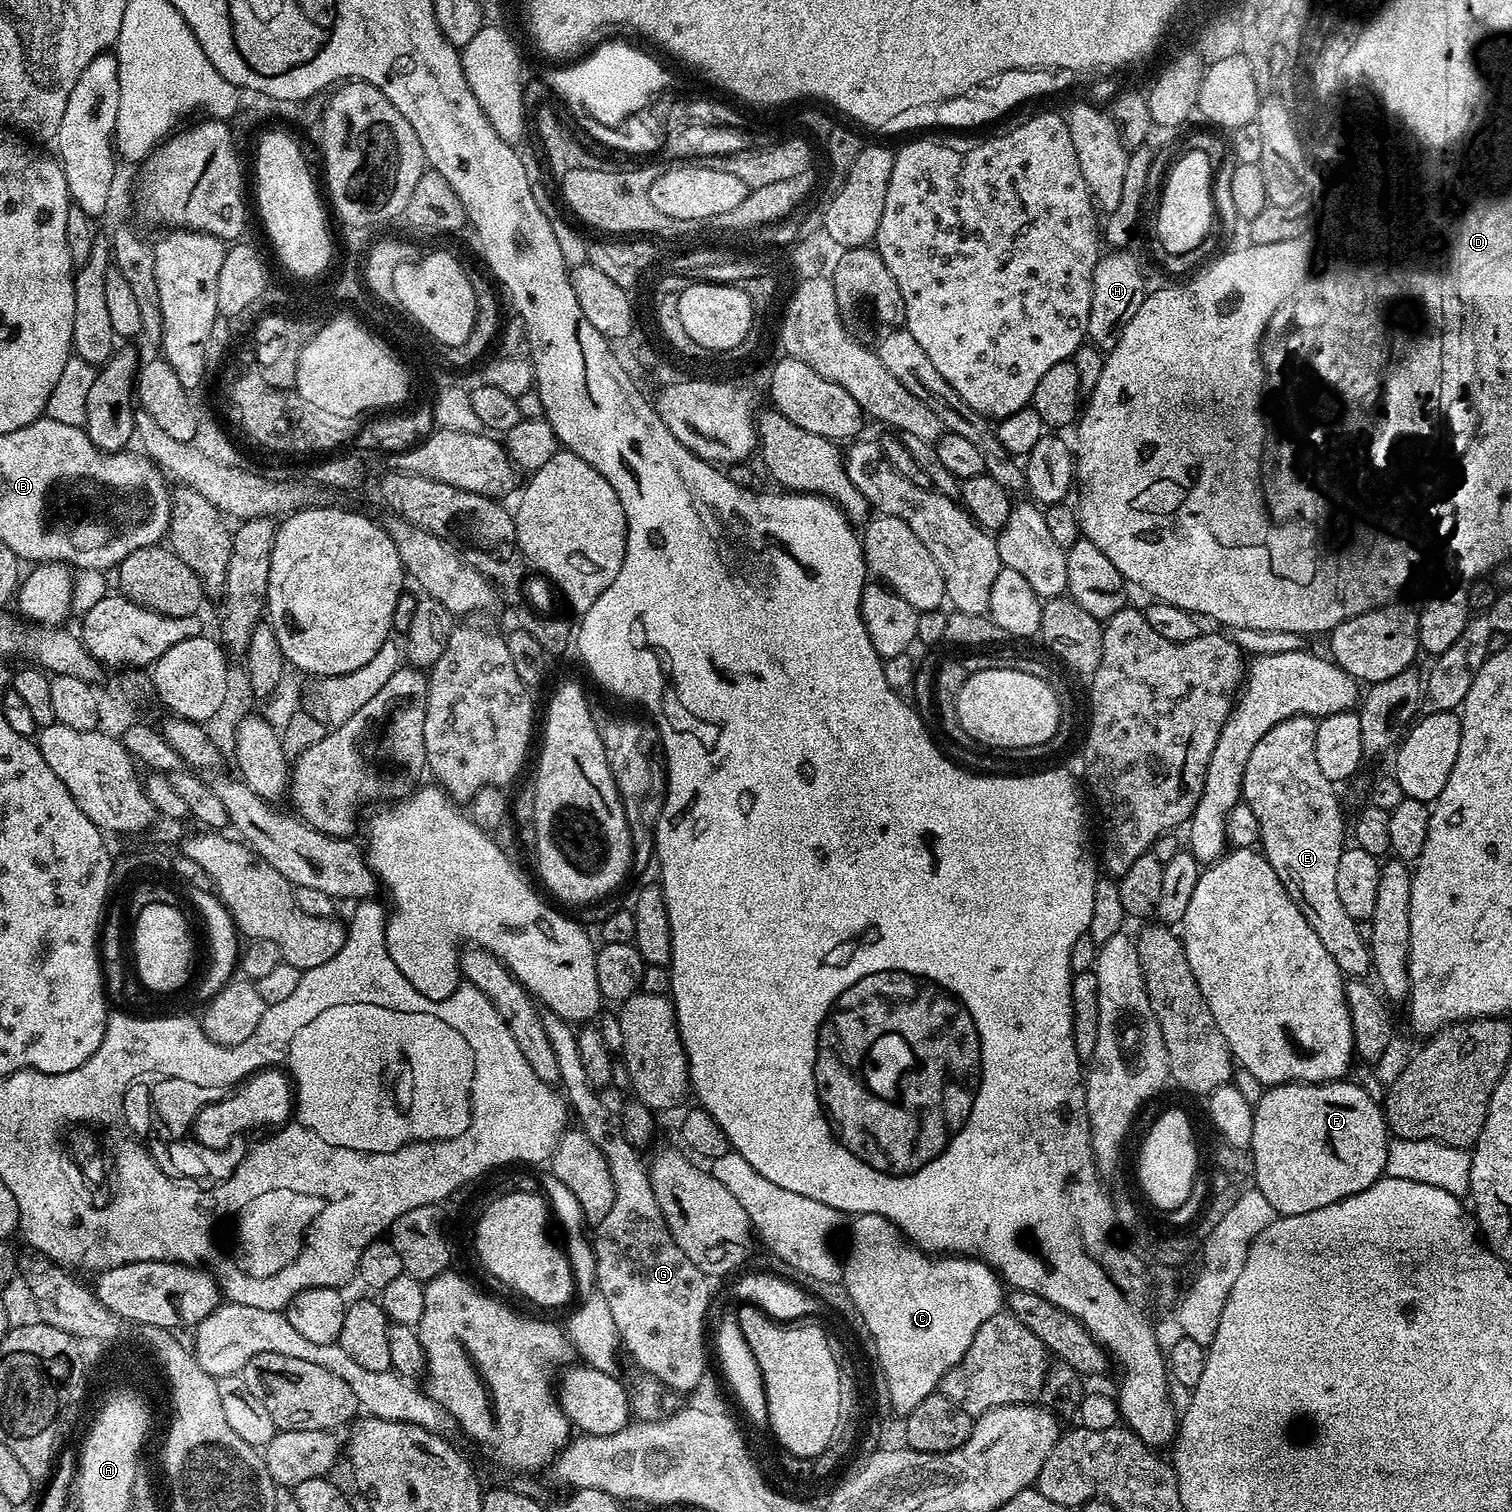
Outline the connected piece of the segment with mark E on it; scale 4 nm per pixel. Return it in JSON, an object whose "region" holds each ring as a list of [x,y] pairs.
{"region":[[[1298,715],[1275,724],[1261,738],[1258,746],[1250,750],[1244,771],[1242,796],[1257,819],[1260,827],[1258,844],[1274,874],[1278,874],[1278,882],[1282,882],[1286,894],[1290,894],[1298,910],[1302,910],[1306,922],[1310,922],[1314,934],[1318,934],[1322,946],[1338,963],[1341,972],[1350,978],[1362,978],[1371,971],[1371,956],[1366,943],[1358,934],[1358,921],[1346,914],[1346,909],[1338,899],[1338,862],[1346,847],[1346,824],[1344,828],[1344,812],[1336,797],[1337,785],[1328,780],[1326,774],[1322,774],[1318,766],[1318,754],[1314,754],[1317,723],[1315,716]]]}

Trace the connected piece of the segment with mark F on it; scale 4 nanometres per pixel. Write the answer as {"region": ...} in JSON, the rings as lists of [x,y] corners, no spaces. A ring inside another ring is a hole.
{"region":[[[1342,1079],[1329,1084],[1277,1084],[1265,1090],[1252,1113],[1254,1138],[1250,1153],[1255,1168],[1254,1184],[1280,1216],[1322,1210],[1322,1206],[1366,1190],[1385,1175],[1388,1122],[1383,1107],[1355,1082]]]}

